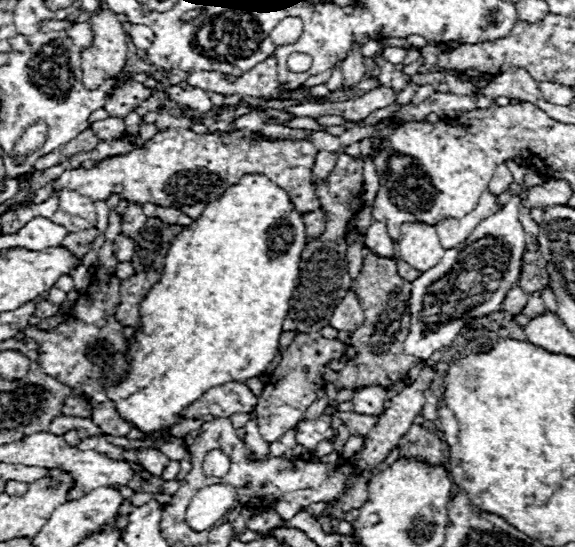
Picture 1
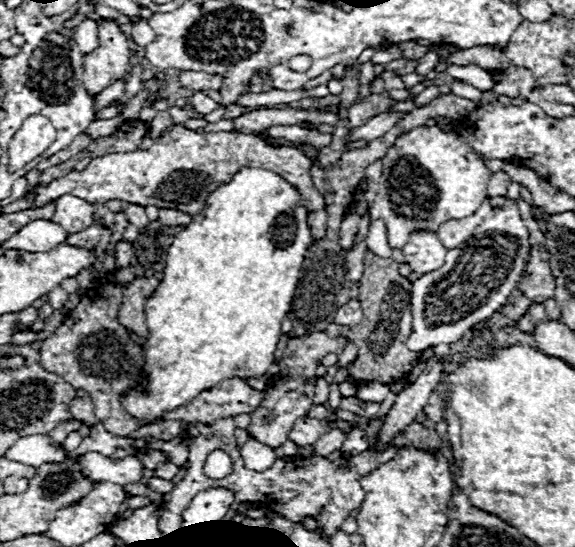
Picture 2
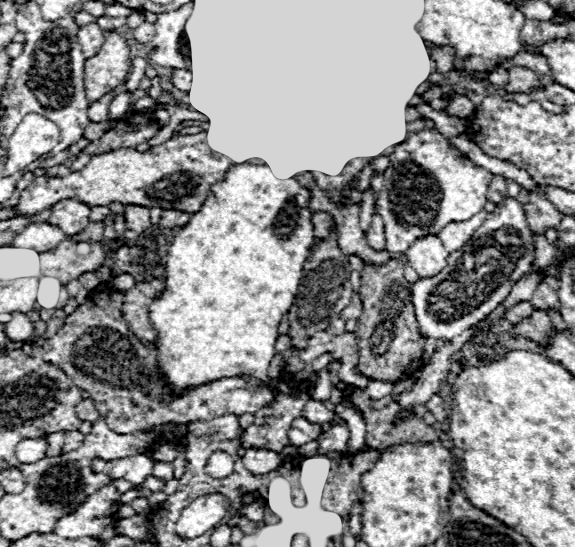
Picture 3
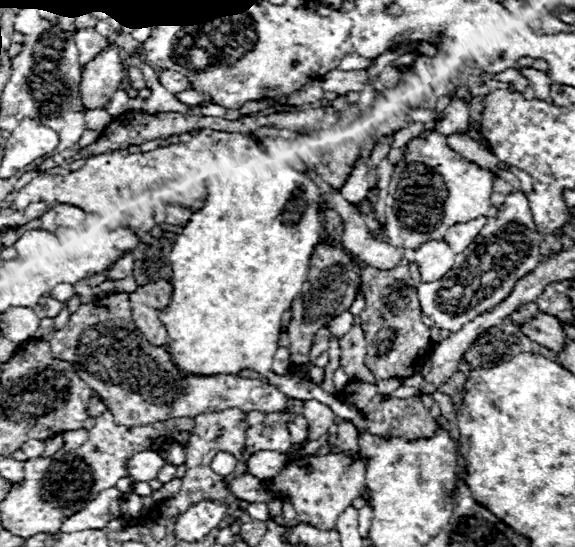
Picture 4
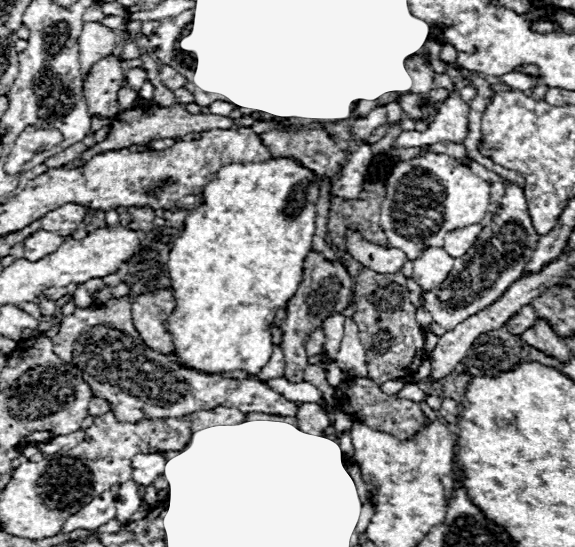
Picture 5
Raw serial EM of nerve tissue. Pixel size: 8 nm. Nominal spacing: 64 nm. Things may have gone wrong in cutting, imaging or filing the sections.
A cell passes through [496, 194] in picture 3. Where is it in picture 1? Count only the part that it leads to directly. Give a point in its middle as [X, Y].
[503, 178]

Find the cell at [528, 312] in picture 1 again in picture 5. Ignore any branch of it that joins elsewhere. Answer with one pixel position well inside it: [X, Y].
[542, 336]

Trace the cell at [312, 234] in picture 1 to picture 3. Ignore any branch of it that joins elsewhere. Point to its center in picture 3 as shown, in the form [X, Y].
[322, 222]

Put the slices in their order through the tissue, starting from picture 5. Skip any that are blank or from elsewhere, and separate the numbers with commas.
5, 4, 3, 2, 1

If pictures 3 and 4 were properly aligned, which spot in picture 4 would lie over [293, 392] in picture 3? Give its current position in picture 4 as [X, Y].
[297, 390]

